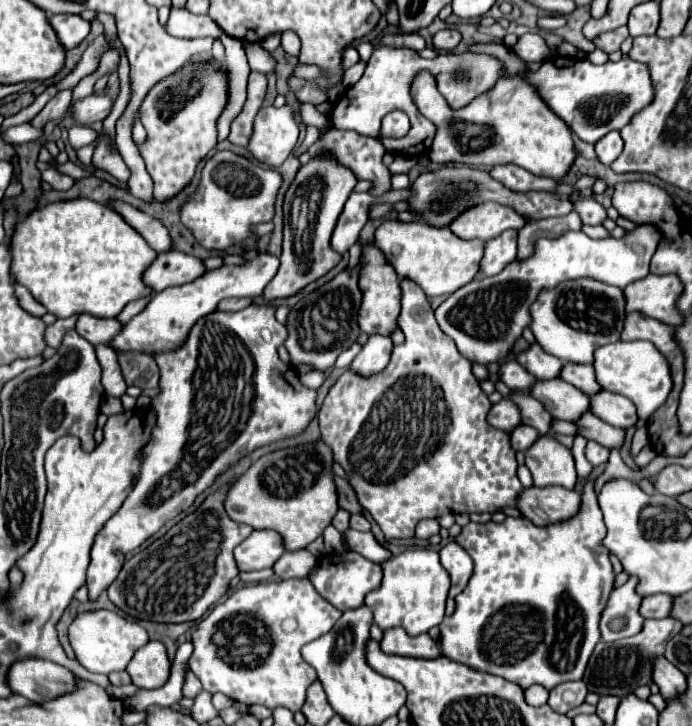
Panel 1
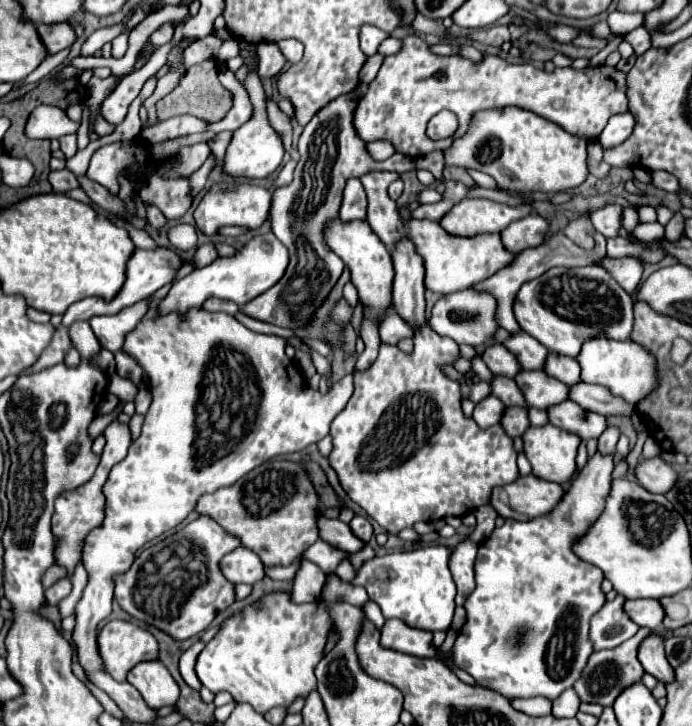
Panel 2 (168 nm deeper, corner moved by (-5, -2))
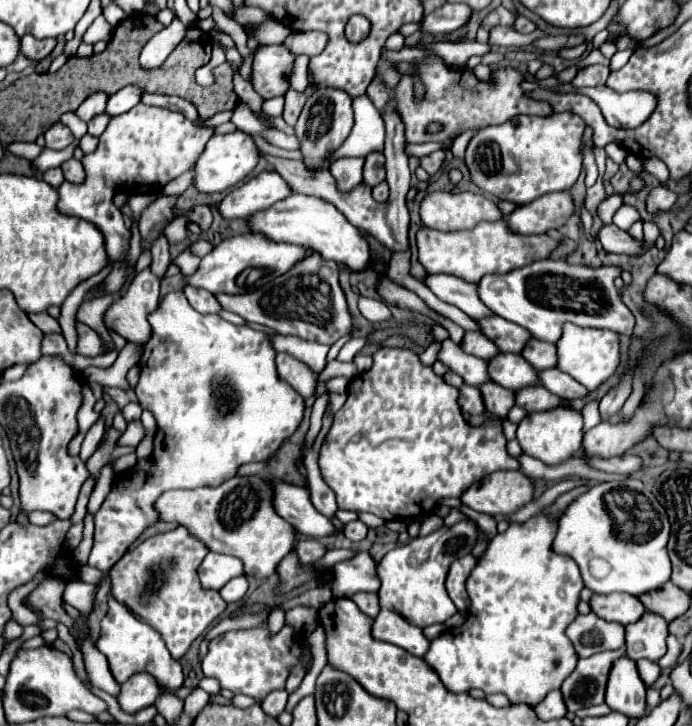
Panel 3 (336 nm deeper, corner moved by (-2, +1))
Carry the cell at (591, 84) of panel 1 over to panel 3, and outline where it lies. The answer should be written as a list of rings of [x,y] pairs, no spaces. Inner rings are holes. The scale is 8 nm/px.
[[[431,57],[425,65],[417,65],[417,69],[419,69],[421,79],[425,83],[425,99],[421,103],[413,101],[413,81],[407,75],[401,77],[401,83],[393,91],[387,91],[377,81],[373,81],[371,87],[367,89],[367,95],[377,109],[383,109],[385,103],[389,101],[389,97],[397,99],[397,111],[405,123],[405,135],[407,135],[409,143],[449,141],[453,135],[459,135],[465,129],[471,129],[471,127],[481,129],[487,125],[501,125],[519,113],[541,115],[541,117],[551,115],[549,103],[531,101],[525,97],[523,89],[519,87],[519,83],[523,81],[523,75],[517,69],[493,71],[493,85],[479,81],[467,69],[447,69],[447,65],[443,63],[441,57]],[[431,123],[439,123],[441,131],[429,133],[427,127]]]

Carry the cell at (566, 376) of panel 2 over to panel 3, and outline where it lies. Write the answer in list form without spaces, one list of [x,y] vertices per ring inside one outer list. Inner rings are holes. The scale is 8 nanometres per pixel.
[[[533,337],[529,339],[527,347],[521,351],[521,357],[525,357],[525,361],[537,371],[543,371],[543,369],[549,369],[549,367],[557,365],[555,345],[539,341],[539,339],[533,339]]]

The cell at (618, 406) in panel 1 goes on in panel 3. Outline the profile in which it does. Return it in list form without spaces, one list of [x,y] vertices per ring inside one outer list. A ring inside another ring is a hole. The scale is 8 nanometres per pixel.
[[[555,367],[549,371],[541,371],[539,375],[541,375],[539,385],[545,387],[547,391],[551,391],[553,395],[561,397],[561,399],[577,399],[577,397],[585,397],[589,393],[581,383],[573,381],[567,373],[563,373]]]

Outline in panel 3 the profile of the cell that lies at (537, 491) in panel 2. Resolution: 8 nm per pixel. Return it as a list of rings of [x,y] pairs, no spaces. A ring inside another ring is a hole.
[[[497,471],[473,483],[461,503],[487,515],[511,515],[531,501],[533,485],[521,471]]]

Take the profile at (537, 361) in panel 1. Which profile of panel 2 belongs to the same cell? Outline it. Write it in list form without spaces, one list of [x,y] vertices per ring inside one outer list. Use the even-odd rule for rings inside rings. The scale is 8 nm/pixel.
[[[518,332],[510,340],[506,340],[504,346],[518,358],[524,370],[542,370],[544,368],[548,350],[540,342],[536,342],[530,334]]]

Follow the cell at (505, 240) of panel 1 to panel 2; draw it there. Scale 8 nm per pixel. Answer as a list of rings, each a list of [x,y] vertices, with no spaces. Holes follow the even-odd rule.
[[[528,214],[526,218],[512,222],[506,230],[500,232],[500,236],[504,248],[510,254],[520,254],[526,248],[542,244],[546,232],[548,232],[546,220],[538,214]]]

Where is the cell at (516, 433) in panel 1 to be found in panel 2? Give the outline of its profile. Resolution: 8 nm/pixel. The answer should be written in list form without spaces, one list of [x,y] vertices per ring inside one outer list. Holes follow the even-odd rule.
[[[506,408],[500,424],[510,438],[518,438],[524,434],[524,430],[530,428],[528,412],[524,408]]]

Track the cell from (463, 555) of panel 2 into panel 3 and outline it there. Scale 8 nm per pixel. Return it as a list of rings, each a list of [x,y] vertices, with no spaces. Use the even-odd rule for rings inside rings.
[[[465,555],[465,557],[455,559],[447,573],[447,593],[453,599],[459,613],[467,613],[467,609],[469,609],[471,599],[465,591],[465,581],[471,575],[471,571],[475,569],[475,565],[477,565],[477,559],[473,555]]]

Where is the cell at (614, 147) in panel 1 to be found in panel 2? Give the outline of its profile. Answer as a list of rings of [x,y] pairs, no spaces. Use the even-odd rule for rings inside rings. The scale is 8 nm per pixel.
[[[630,112],[616,114],[608,120],[608,124],[606,124],[604,132],[600,134],[598,142],[602,144],[604,150],[608,150],[612,146],[618,146],[632,134],[632,128],[634,128],[634,118],[632,118]]]

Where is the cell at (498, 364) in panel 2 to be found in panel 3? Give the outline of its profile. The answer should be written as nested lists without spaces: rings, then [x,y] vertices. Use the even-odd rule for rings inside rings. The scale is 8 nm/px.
[[[467,331],[463,341],[461,341],[461,349],[469,355],[481,357],[481,359],[491,359],[493,355],[497,355],[497,347],[491,339],[487,339],[481,331]]]

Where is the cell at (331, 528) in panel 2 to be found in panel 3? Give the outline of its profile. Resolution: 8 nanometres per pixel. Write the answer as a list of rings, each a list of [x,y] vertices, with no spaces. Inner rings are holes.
[[[273,481],[273,509],[307,537],[319,539],[335,533],[333,523],[311,505],[305,487]]]

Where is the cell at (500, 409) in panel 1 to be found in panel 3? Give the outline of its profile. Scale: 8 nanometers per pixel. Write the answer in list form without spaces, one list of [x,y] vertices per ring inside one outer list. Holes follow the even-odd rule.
[[[463,383],[459,387],[459,407],[461,411],[469,413],[469,415],[479,415],[485,411],[485,405],[483,405],[483,399],[481,399],[481,393],[477,387],[469,387],[467,383]]]

